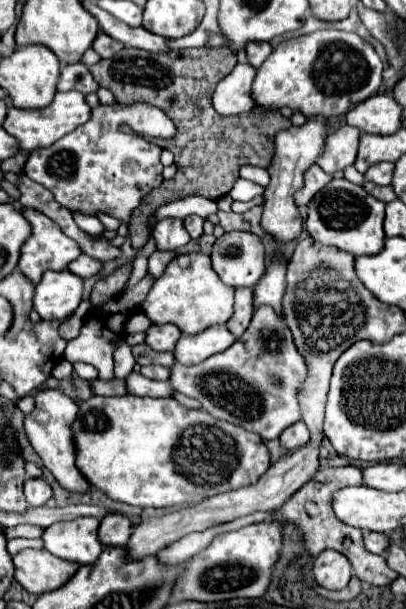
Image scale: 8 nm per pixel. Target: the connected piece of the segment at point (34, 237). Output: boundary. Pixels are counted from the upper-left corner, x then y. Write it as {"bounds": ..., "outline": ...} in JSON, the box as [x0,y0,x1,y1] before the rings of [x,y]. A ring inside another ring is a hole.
{"bounds":[19,208,81,284],"outline":[[[23,208],[21,214],[29,220],[31,224],[31,236],[27,242],[21,244],[21,258],[19,258],[19,270],[29,276],[33,280],[33,284],[37,284],[41,280],[41,274],[45,270],[65,270],[67,264],[71,260],[77,258],[77,254],[81,254],[81,248],[77,246],[77,242],[73,242],[71,238],[67,238],[67,234],[63,234],[63,230],[45,214],[41,214],[39,210],[33,208]]]}

